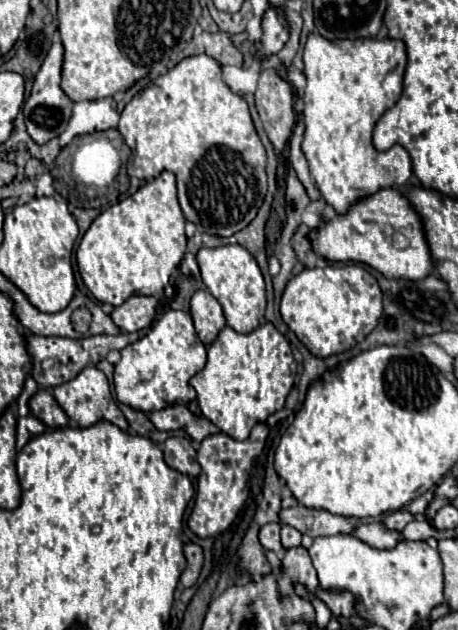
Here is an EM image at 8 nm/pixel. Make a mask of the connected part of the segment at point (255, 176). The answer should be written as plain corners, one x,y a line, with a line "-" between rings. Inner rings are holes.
207,54
181,60
167,74
155,78
121,112
117,130
131,148
129,176
149,180
169,170
177,176
177,196
185,218
211,236
233,236
241,232
259,212
267,194
267,154
255,132
247,102
233,94
223,82
221,64

